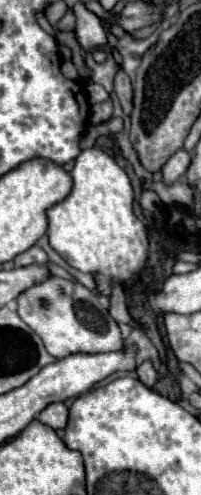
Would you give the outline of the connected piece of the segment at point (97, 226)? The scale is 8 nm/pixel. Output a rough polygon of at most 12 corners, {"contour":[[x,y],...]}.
{"contour":[[83,149],[47,209],[49,245],[75,269],[127,281],[149,241],[127,173]]}

